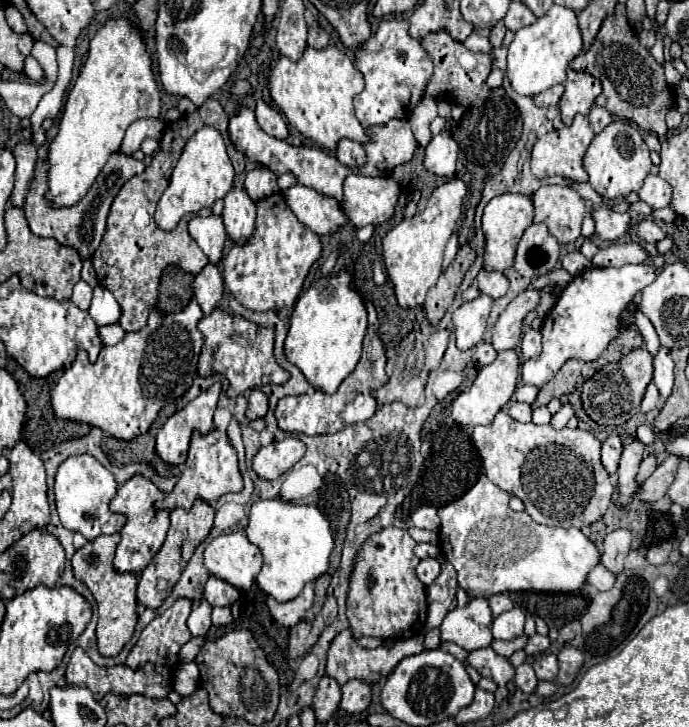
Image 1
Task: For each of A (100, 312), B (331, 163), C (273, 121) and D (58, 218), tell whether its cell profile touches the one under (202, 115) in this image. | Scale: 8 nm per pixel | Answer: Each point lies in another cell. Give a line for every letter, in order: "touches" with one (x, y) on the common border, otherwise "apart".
A: touches (114, 297)
B: touches (232, 141)
C: apart
D: touches (112, 204)

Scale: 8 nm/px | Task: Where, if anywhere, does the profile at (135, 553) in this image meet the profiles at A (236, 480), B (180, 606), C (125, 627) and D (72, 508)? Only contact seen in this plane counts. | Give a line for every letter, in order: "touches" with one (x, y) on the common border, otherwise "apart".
A: touches (162, 506)
B: apart
C: touches (114, 556)
D: touches (117, 511)

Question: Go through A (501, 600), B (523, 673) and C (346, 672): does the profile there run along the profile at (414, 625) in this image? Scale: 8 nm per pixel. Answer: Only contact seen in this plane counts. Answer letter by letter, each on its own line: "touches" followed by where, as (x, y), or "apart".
A: apart
B: apart
C: touches (407, 637)

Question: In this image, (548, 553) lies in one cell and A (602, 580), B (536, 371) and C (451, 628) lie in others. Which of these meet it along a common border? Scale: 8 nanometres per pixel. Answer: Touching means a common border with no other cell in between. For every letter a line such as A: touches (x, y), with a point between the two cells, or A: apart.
A: touches (590, 571)
B: apart
C: touches (478, 597)

